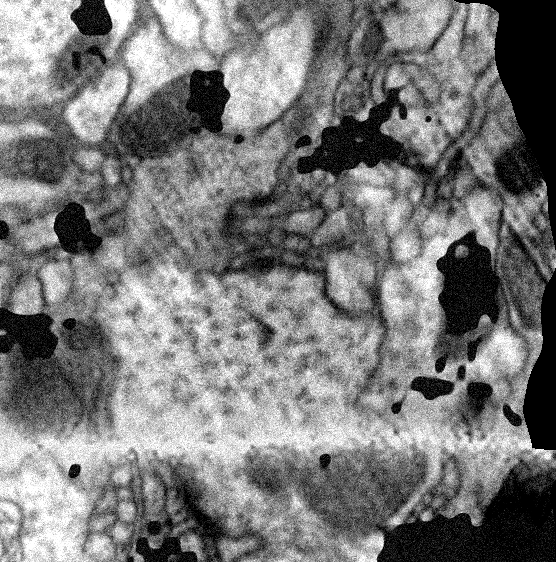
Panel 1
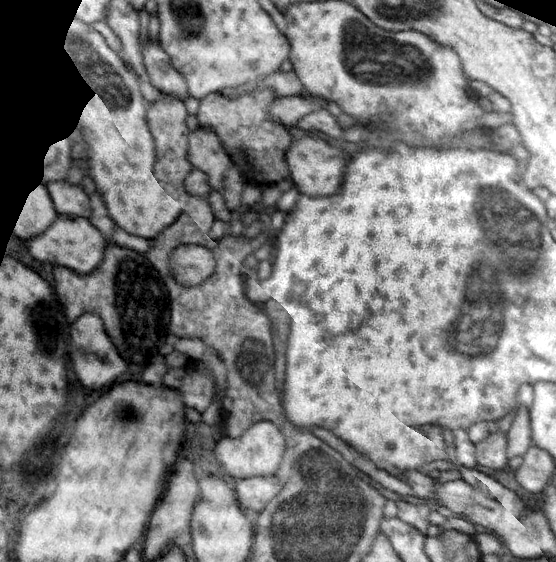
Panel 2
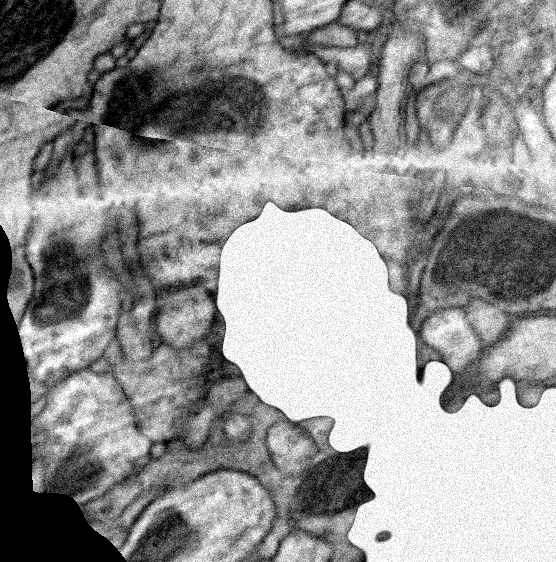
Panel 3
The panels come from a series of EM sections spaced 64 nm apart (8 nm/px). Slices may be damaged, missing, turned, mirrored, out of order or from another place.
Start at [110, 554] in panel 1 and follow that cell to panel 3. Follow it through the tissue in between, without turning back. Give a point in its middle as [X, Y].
[479, 58]

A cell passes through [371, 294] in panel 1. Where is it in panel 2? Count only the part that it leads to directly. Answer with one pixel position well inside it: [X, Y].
[316, 167]

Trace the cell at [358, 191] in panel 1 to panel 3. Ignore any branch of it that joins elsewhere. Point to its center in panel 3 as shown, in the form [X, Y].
[136, 343]

